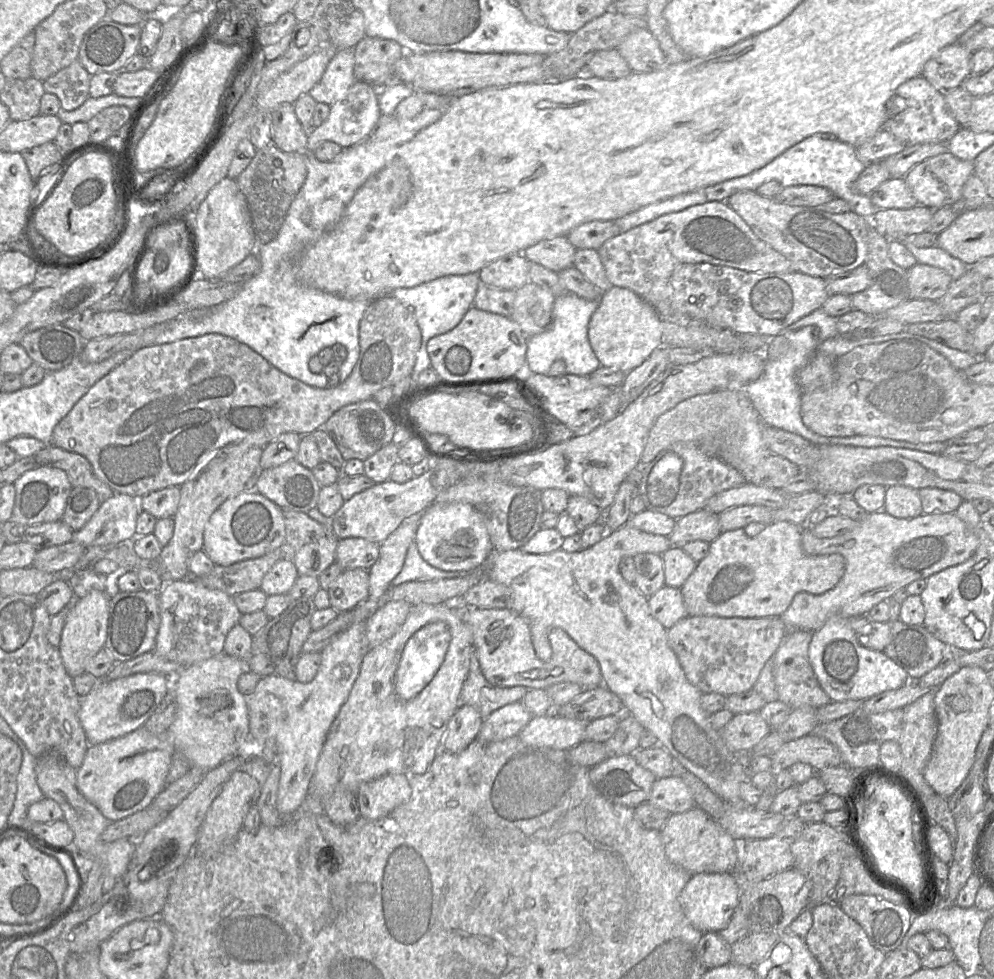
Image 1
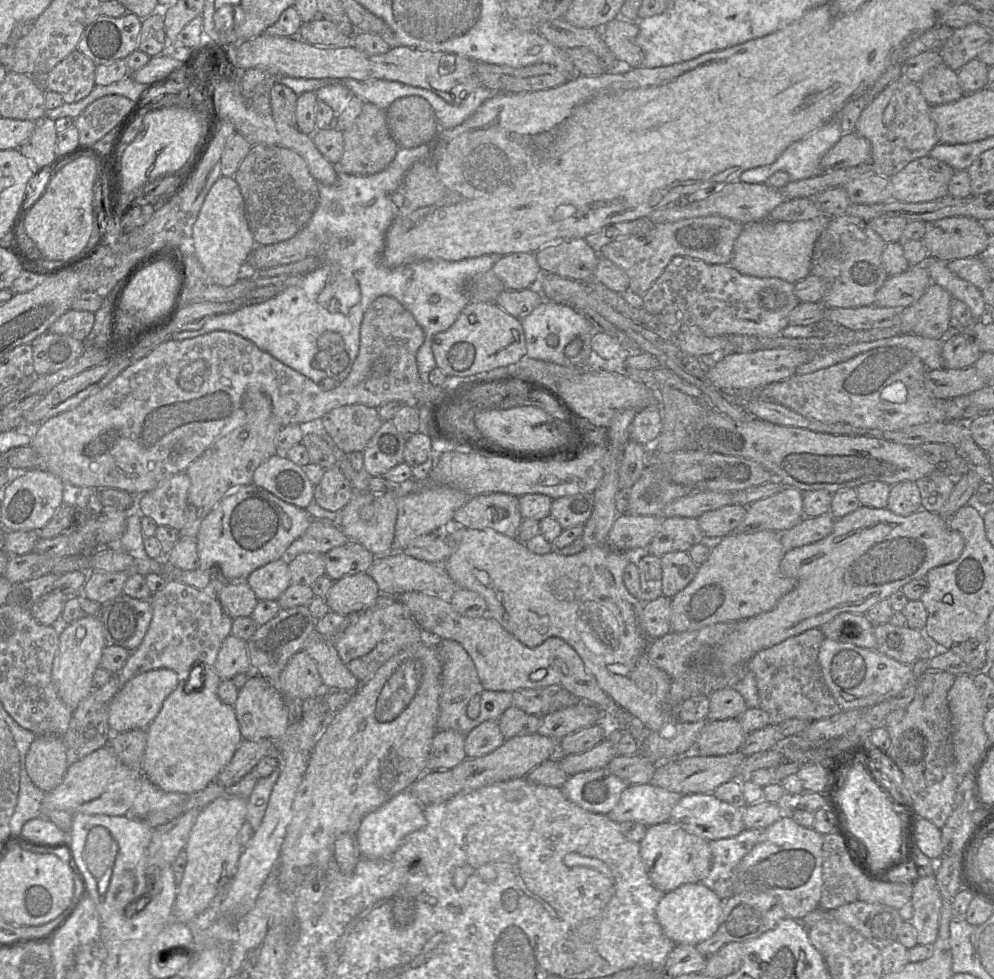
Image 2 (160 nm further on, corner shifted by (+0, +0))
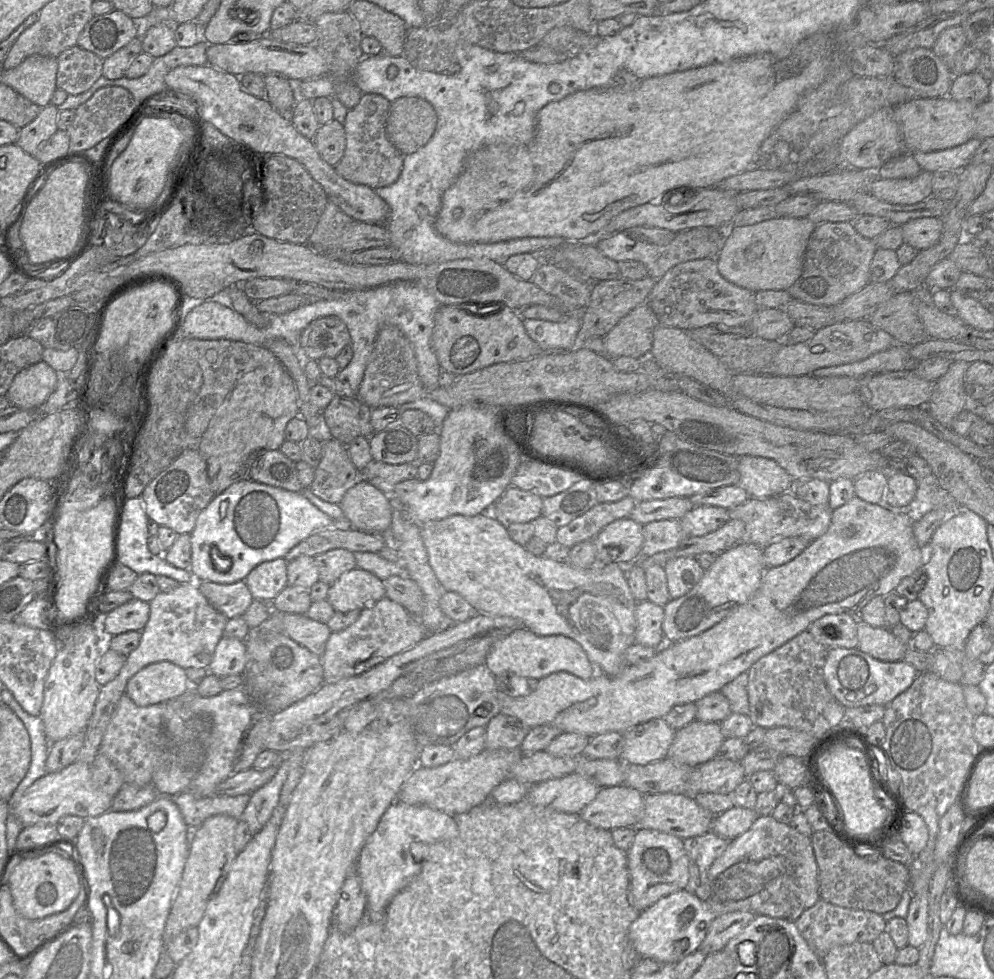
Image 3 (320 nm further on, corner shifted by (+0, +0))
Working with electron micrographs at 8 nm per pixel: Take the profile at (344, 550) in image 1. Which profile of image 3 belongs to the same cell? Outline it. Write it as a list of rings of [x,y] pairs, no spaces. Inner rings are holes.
[[[332,549],[314,557],[319,572],[319,581],[333,584],[343,573],[356,568],[353,552],[347,549]]]

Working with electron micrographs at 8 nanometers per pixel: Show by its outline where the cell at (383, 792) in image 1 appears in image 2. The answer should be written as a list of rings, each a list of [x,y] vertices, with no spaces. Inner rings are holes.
[[[409,791],[401,792],[362,819],[356,833],[361,857],[388,858],[397,851],[408,834],[424,828],[425,825],[424,805]]]

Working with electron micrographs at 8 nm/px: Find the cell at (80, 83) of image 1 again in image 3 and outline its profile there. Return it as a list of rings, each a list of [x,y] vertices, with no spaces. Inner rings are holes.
[[[78,45],[64,50],[56,59],[56,88],[70,95],[87,91],[102,76],[103,58]]]

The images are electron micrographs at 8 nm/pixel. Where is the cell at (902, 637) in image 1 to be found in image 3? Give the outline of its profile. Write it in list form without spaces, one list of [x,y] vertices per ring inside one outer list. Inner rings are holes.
[[[857,622],[858,646],[862,652],[875,659],[896,662],[902,661],[909,646],[901,643],[887,627],[872,627],[866,622]]]

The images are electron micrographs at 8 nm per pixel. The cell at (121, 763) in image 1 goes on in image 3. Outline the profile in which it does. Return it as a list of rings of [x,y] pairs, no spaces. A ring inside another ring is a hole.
[[[75,761],[58,772],[46,773],[26,789],[11,814],[23,826],[56,824],[65,815],[82,818],[99,816],[110,810],[114,796],[99,789],[92,781],[90,764]]]

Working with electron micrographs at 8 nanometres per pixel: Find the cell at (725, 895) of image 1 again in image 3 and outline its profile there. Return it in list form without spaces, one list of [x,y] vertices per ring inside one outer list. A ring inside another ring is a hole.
[[[682,889],[643,910],[630,926],[629,939],[641,958],[677,963],[698,950],[715,918],[703,900]]]

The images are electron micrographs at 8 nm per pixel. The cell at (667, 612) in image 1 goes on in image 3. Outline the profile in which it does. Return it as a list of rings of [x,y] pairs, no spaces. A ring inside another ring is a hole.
[[[649,600],[640,601],[635,609],[635,642],[644,646],[661,648],[665,643],[662,622],[664,606]]]

